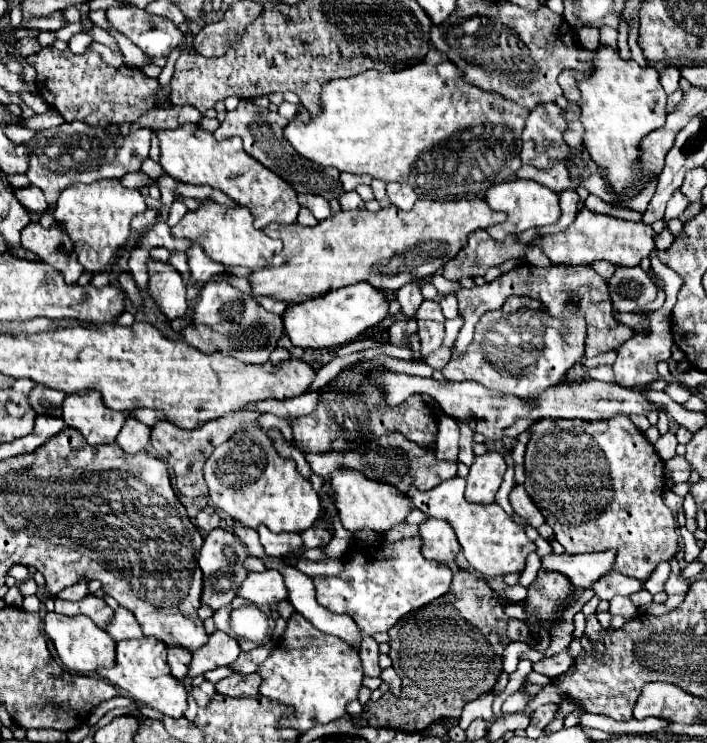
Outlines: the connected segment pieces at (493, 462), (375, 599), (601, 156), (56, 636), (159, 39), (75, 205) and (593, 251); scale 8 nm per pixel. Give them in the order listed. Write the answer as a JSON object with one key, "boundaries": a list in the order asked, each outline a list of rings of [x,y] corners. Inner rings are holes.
{"boundaries":[[[[491,451],[481,457],[475,457],[467,475],[465,499],[473,503],[493,503],[495,493],[503,481],[503,473],[505,459],[501,453]]],[[[421,535],[405,537],[395,543],[383,543],[367,553],[351,553],[343,571],[333,577],[313,575],[319,605],[333,613],[345,613],[355,619],[367,635],[389,631],[403,615],[415,611],[433,599],[445,595],[451,585],[451,569],[421,555]]],[[[599,47],[593,57],[593,71],[587,75],[587,81],[577,83],[577,87],[581,91],[579,121],[585,129],[583,145],[603,169],[611,189],[623,195],[625,189],[633,189],[637,181],[639,141],[665,125],[667,95],[659,83],[659,73],[653,65],[643,67],[635,61],[623,61],[613,47]]],[[[47,613],[45,633],[51,637],[51,641],[59,653],[59,659],[71,673],[91,673],[91,671],[97,671],[97,667],[113,665],[115,641],[85,615],[67,617],[67,615],[59,615],[59,613]]],[[[135,5],[113,7],[107,11],[111,25],[129,37],[145,55],[167,57],[181,41],[183,35],[167,17],[151,15]]],[[[103,179],[91,185],[71,183],[67,185],[57,201],[53,217],[61,223],[61,227],[71,235],[75,251],[79,255],[79,263],[89,273],[99,273],[107,267],[115,251],[127,241],[131,231],[131,219],[137,213],[143,213],[147,203],[139,189],[129,189],[121,185],[119,179]]],[[[581,209],[577,219],[565,231],[538,237],[529,244],[519,243],[525,245],[525,251],[531,244],[541,247],[547,255],[551,255],[553,265],[583,265],[605,259],[617,267],[633,267],[639,265],[643,257],[649,257],[649,253],[655,249],[655,231],[651,229],[651,225],[645,223],[631,223],[625,219],[615,219],[609,215],[593,213],[589,209]]]]}

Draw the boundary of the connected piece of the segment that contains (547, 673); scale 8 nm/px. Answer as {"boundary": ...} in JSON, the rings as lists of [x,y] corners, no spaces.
{"boundary":[[[563,651],[559,655],[555,655],[555,657],[549,657],[549,659],[543,659],[543,661],[533,663],[533,671],[541,673],[547,679],[557,679],[565,671],[569,671],[571,665],[573,665],[573,659],[567,655],[567,651]]]}

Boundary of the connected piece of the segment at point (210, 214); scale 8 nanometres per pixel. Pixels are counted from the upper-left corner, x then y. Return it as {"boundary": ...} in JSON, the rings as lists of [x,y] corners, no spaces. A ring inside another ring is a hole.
{"boundary":[[[209,199],[201,201],[203,205],[197,211],[189,211],[185,213],[185,217],[181,219],[181,223],[177,223],[177,227],[173,229],[173,233],[193,241],[193,243],[201,243],[205,253],[223,265],[243,265],[249,267],[253,271],[257,269],[265,269],[265,267],[281,267],[281,263],[285,263],[283,257],[283,243],[277,239],[267,237],[263,231],[257,231],[253,227],[253,215],[247,211],[247,207],[223,207],[217,205]]]}

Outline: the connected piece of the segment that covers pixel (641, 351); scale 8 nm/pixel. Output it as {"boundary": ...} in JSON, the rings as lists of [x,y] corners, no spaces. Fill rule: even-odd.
{"boundary":[[[635,333],[635,337],[629,339],[629,343],[621,345],[617,359],[613,363],[615,381],[621,387],[639,389],[657,379],[657,363],[661,361],[659,343],[653,347],[653,341],[649,337],[643,337]]]}

